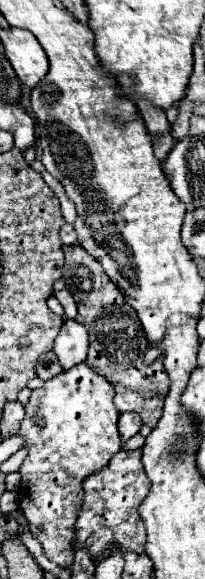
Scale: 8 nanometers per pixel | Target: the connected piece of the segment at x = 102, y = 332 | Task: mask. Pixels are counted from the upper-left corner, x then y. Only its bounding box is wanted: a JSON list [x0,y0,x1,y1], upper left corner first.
[63,246,169,426]

